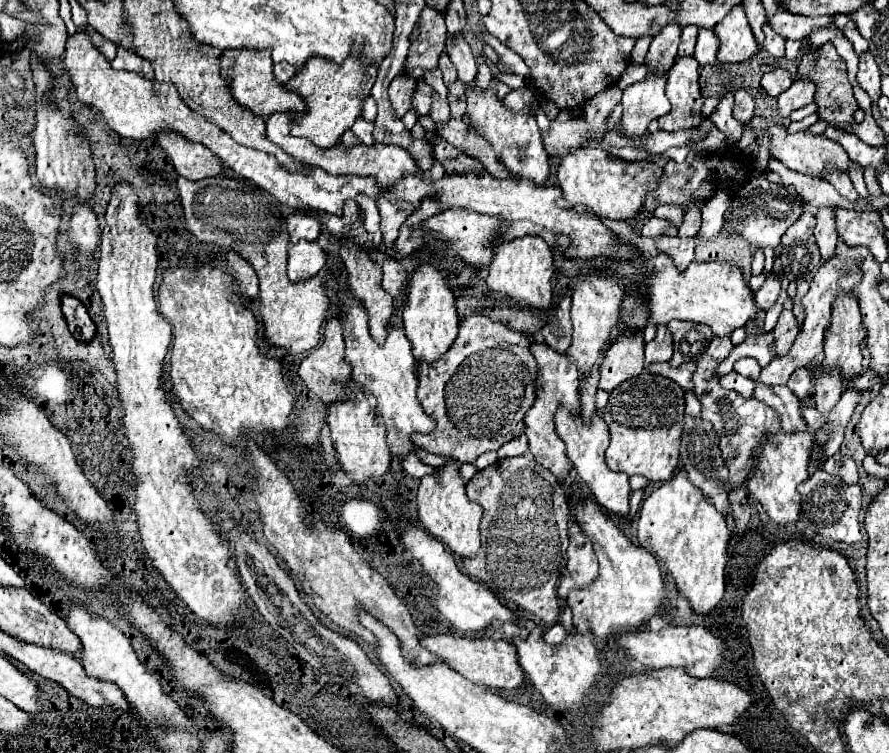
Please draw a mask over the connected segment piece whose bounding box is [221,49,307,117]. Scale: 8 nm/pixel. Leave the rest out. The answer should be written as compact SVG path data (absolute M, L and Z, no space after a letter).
M227 49L225 55L221 57L221 73L223 77L227 77L229 87L233 97L247 109L251 109L255 115L267 117L269 113L275 111L283 111L283 113L299 113L305 115L307 113L307 105L303 101L303 97L299 97L299 93L295 91L277 91L277 81L273 75L273 61L271 61L271 53L257 51L257 49L243 49L241 57L239 57L239 49Z

